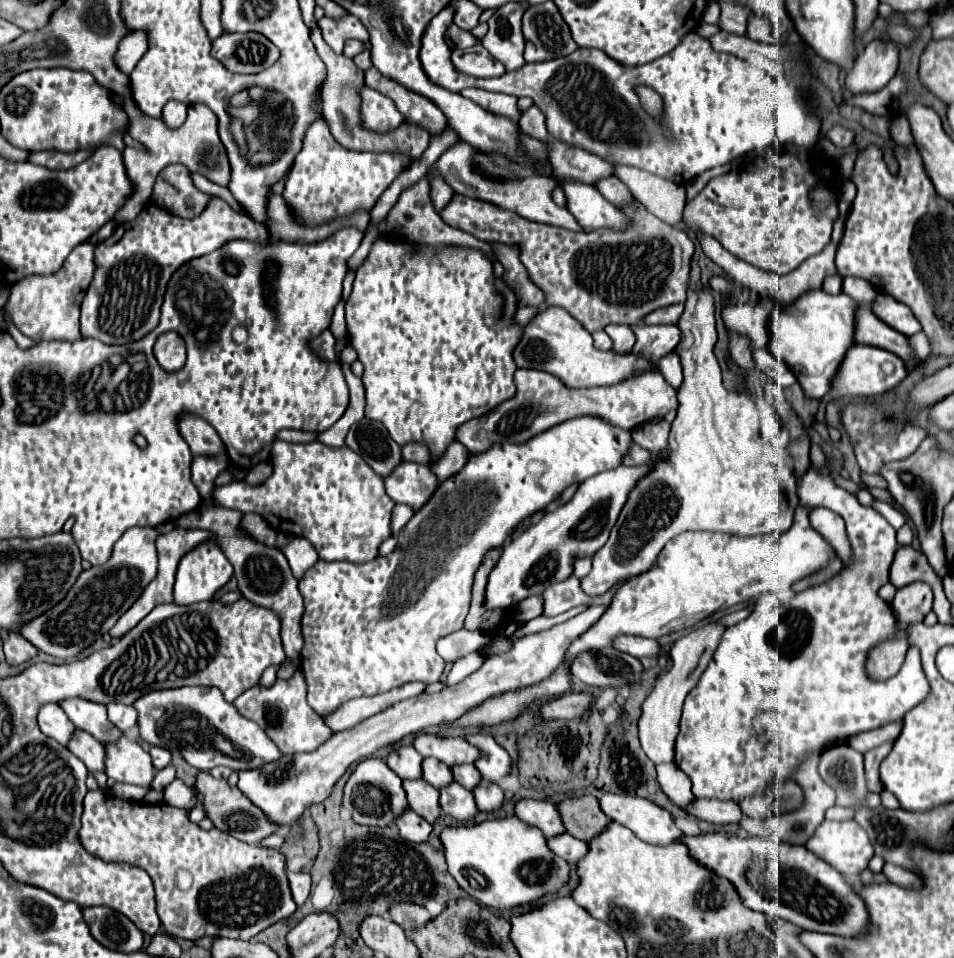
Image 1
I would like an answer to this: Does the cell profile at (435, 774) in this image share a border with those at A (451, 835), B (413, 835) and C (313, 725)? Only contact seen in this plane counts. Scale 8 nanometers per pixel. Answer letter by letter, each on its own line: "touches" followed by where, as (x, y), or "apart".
A: apart
B: apart
C: apart

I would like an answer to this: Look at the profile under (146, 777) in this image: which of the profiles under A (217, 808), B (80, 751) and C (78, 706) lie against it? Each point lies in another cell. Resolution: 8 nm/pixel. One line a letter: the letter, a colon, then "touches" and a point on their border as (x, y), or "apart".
A: apart
B: touches (104, 758)
C: touches (116, 740)

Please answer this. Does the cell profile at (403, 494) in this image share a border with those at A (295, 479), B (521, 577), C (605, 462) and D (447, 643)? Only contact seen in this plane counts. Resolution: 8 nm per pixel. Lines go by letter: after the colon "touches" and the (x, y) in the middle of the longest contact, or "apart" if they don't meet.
A: touches (386, 492)
B: apart
C: touches (429, 499)
D: apart

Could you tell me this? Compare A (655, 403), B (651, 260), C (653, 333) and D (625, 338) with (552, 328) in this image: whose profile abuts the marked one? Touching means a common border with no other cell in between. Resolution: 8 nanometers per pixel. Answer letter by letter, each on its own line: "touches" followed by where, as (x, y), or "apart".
A: touches (585, 387)
B: touches (571, 315)
C: touches (643, 358)
D: touches (620, 353)

